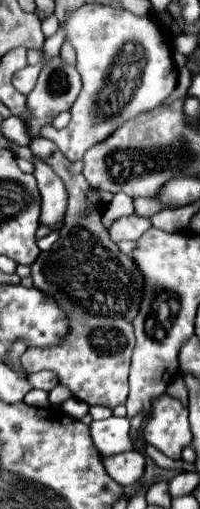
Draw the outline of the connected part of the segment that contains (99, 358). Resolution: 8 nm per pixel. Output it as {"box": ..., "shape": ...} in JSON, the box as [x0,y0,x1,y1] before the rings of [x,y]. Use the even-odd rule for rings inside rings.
{"box":[21,137,143,407],"shape":[[[35,137],[29,143],[33,155],[41,157],[65,183],[69,193],[65,225],[59,231],[57,243],[51,251],[41,253],[31,265],[33,285],[45,295],[53,297],[57,305],[65,311],[69,319],[69,331],[57,345],[49,347],[29,347],[21,357],[25,373],[35,373],[41,369],[51,369],[57,373],[59,383],[67,385],[75,399],[87,405],[115,407],[127,399],[127,375],[131,351],[135,347],[133,319],[139,313],[143,295],[143,273],[139,271],[135,259],[119,251],[111,241],[103,217],[87,207],[87,187],[89,183],[83,175],[69,175],[65,159],[57,147],[43,137]]]}

